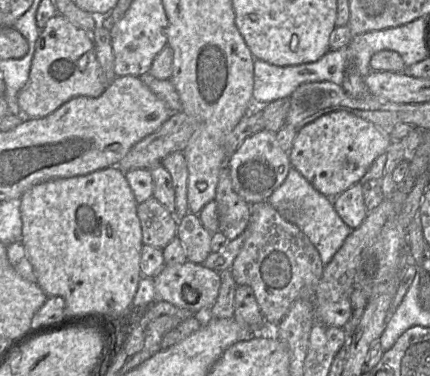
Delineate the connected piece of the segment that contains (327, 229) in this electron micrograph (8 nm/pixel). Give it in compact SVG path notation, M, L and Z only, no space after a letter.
M291 167L284 182L267 201L288 222L296 225L319 252L324 267L331 262L353 229L336 212L333 199L321 194L295 168Z

